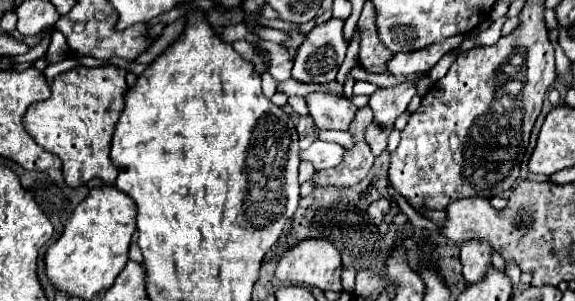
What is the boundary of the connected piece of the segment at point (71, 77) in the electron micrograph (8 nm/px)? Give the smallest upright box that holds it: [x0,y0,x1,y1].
[24,65,126,187]

